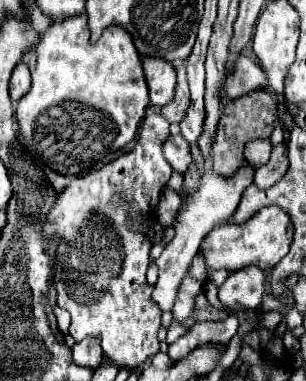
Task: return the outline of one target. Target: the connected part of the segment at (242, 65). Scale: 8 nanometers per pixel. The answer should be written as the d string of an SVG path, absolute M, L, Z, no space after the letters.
M240 56L232 78L226 80L226 94L228 94L230 100L236 100L236 98L240 98L244 94L250 94L250 92L256 92L256 90L274 92L268 86L264 70L256 62L252 62L250 58Z

